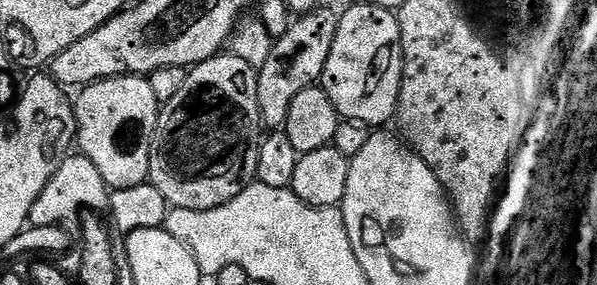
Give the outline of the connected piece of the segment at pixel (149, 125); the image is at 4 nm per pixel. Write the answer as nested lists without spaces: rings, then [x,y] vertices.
[[[125,74],[119,78],[101,78],[77,91],[74,118],[78,122],[77,149],[104,176],[111,191],[132,188],[150,176],[150,153],[158,123],[160,104],[152,93],[149,77]]]

